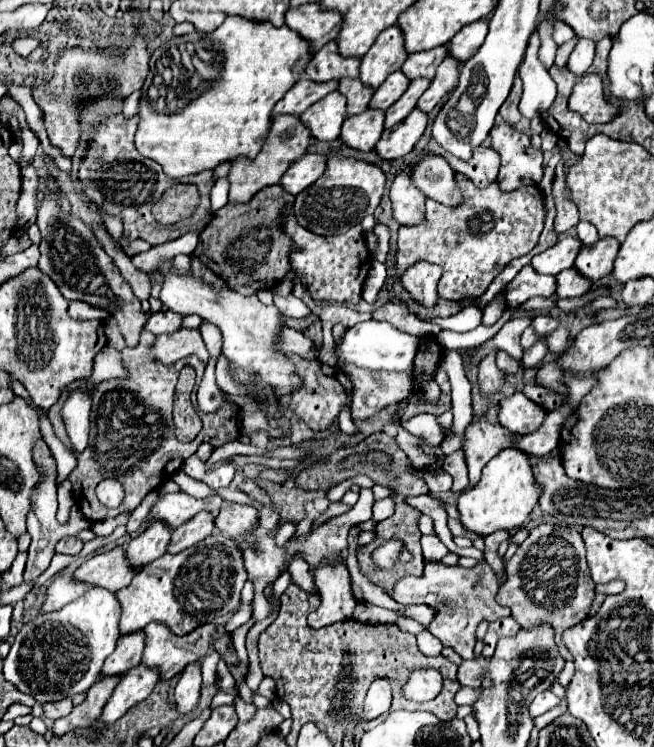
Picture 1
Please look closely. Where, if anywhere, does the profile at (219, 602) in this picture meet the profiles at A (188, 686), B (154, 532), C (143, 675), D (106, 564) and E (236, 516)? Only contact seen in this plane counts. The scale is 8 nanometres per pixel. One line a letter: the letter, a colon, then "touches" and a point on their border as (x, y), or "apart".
A: apart
B: touches (154, 560)
C: apart
D: touches (129, 583)
E: touches (226, 534)

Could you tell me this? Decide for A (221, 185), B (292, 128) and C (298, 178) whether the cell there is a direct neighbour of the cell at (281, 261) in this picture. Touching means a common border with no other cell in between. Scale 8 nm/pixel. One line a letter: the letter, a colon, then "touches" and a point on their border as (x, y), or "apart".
A: touches (220, 208)
B: touches (254, 194)
C: touches (286, 190)

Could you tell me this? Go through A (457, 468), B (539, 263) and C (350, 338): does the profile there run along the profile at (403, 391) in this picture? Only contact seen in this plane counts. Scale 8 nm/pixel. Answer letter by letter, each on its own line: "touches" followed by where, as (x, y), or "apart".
A: apart
B: apart
C: touches (374, 370)

